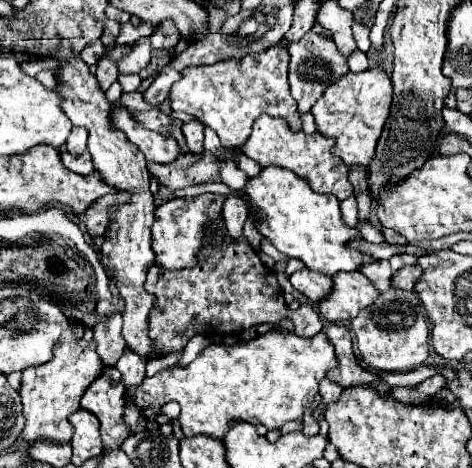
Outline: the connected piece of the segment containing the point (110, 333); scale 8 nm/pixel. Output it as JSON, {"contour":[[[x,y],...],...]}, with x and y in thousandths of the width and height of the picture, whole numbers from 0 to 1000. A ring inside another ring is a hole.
{"contour":[[[237,671],[220,688],[208,688],[195,697],[199,726],[208,735],[203,748],[208,748],[208,761],[216,765],[220,782],[242,782],[242,774],[250,774],[250,765],[258,761],[258,748],[267,744],[267,731],[254,714],[254,701],[258,701],[254,671]]]}

